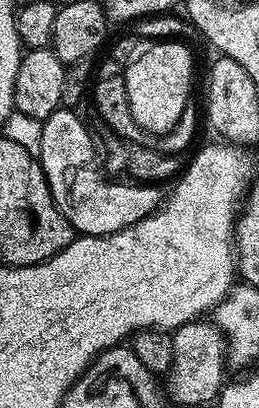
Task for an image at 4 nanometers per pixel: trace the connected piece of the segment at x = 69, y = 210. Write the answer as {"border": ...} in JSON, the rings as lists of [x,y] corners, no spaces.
{"border":[[[68,107],[53,111],[44,121],[42,143],[38,160],[44,178],[52,192],[54,203],[62,216],[71,223],[77,234],[86,237],[101,237],[107,233],[117,233],[142,219],[146,219],[162,204],[162,193],[152,183],[127,183],[107,181],[96,170],[92,160],[96,153],[92,150],[94,137],[85,118]]]}

